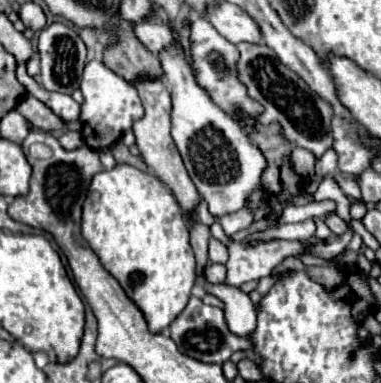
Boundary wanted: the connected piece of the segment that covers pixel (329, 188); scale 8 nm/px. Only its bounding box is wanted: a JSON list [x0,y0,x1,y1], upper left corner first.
[313,177,351,221]

